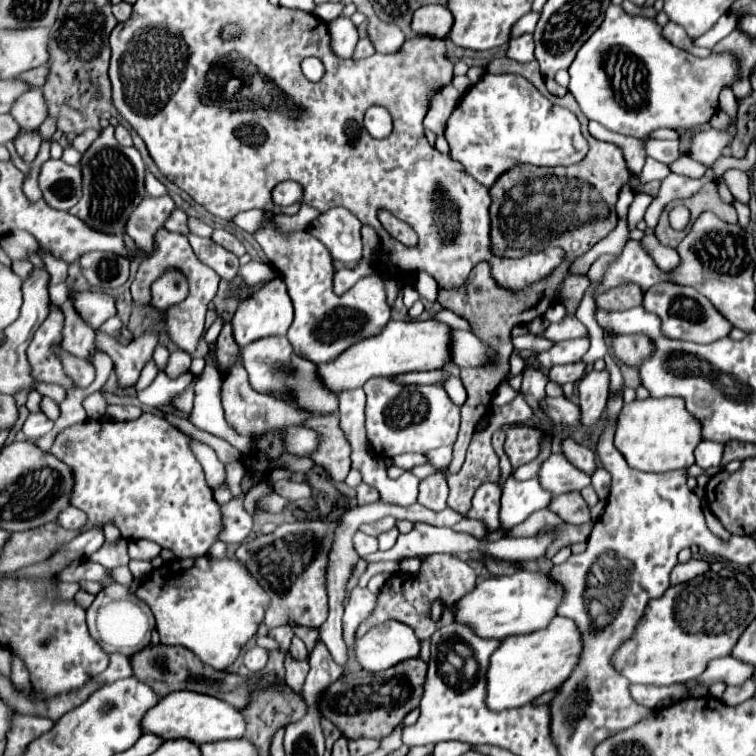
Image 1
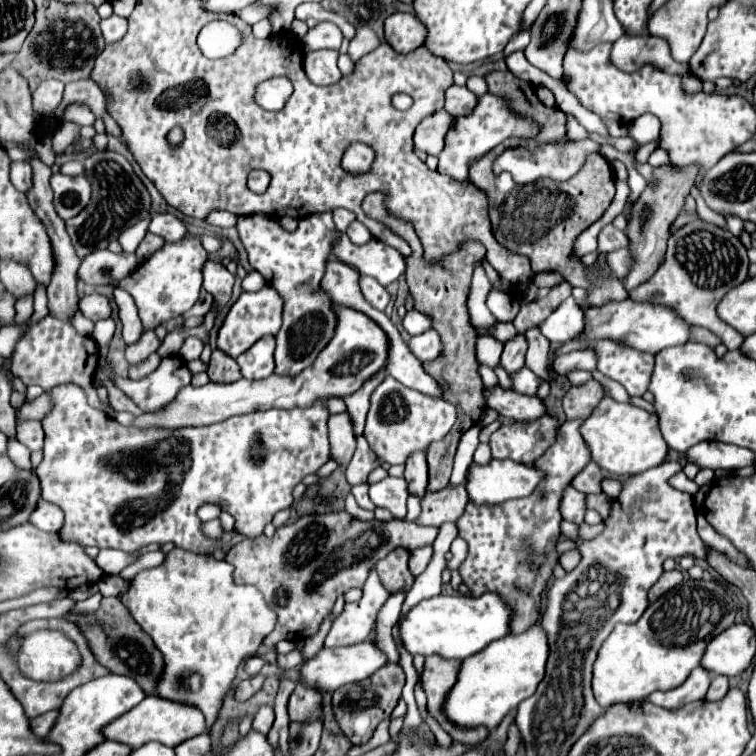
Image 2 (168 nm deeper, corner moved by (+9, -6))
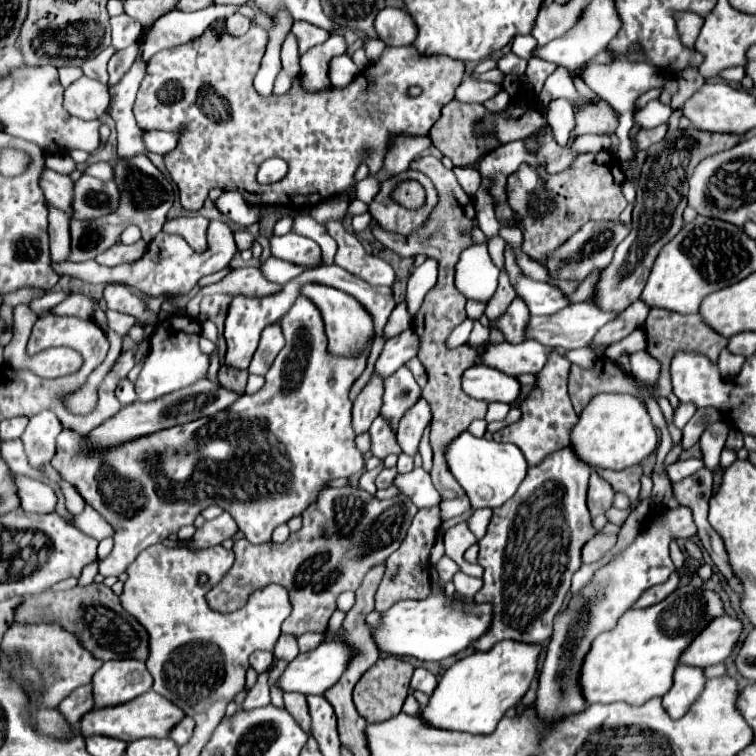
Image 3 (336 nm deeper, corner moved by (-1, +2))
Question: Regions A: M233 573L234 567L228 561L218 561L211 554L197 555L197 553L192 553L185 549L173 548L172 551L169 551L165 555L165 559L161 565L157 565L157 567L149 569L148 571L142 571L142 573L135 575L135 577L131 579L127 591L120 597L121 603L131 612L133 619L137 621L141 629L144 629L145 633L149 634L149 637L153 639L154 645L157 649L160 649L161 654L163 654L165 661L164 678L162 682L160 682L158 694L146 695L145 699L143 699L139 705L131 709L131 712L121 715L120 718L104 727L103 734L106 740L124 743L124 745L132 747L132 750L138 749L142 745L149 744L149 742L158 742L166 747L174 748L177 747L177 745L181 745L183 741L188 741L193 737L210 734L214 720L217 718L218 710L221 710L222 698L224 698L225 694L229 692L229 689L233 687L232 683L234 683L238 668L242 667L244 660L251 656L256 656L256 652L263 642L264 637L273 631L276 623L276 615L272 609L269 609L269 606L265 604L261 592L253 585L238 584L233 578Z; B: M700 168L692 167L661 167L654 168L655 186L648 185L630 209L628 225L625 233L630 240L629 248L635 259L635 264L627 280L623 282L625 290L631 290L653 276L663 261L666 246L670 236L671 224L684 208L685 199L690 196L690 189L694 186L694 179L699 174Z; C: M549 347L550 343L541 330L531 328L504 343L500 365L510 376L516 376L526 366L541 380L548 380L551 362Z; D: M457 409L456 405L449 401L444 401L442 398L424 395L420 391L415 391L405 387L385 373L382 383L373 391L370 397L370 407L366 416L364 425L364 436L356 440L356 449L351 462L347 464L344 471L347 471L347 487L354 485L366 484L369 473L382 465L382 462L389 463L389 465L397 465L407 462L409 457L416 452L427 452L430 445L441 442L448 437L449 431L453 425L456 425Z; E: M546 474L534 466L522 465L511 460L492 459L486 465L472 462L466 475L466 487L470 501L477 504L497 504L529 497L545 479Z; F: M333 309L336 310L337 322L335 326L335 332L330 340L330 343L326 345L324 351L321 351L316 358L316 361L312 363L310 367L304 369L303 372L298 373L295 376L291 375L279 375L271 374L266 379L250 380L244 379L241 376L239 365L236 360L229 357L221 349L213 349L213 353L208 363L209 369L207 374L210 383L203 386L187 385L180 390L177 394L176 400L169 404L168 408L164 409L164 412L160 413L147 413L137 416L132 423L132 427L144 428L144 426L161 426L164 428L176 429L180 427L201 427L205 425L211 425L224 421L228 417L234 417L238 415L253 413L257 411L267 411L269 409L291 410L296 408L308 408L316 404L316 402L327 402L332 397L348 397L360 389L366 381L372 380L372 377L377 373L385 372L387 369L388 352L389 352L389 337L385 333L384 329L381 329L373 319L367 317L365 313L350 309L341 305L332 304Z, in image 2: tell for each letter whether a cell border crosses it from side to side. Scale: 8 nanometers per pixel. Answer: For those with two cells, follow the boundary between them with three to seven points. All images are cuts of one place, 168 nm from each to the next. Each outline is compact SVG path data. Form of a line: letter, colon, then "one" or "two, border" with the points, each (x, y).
A: two, border (158, 694), (172, 700), (194, 704), (204, 714), (209, 730)
B: one
C: two, border (524, 334), (527, 345), (525, 365)
D: two, border (364, 436), (370, 448), (381, 462)
E: one
F: two, border (241, 378), (228, 383), (211, 382)

